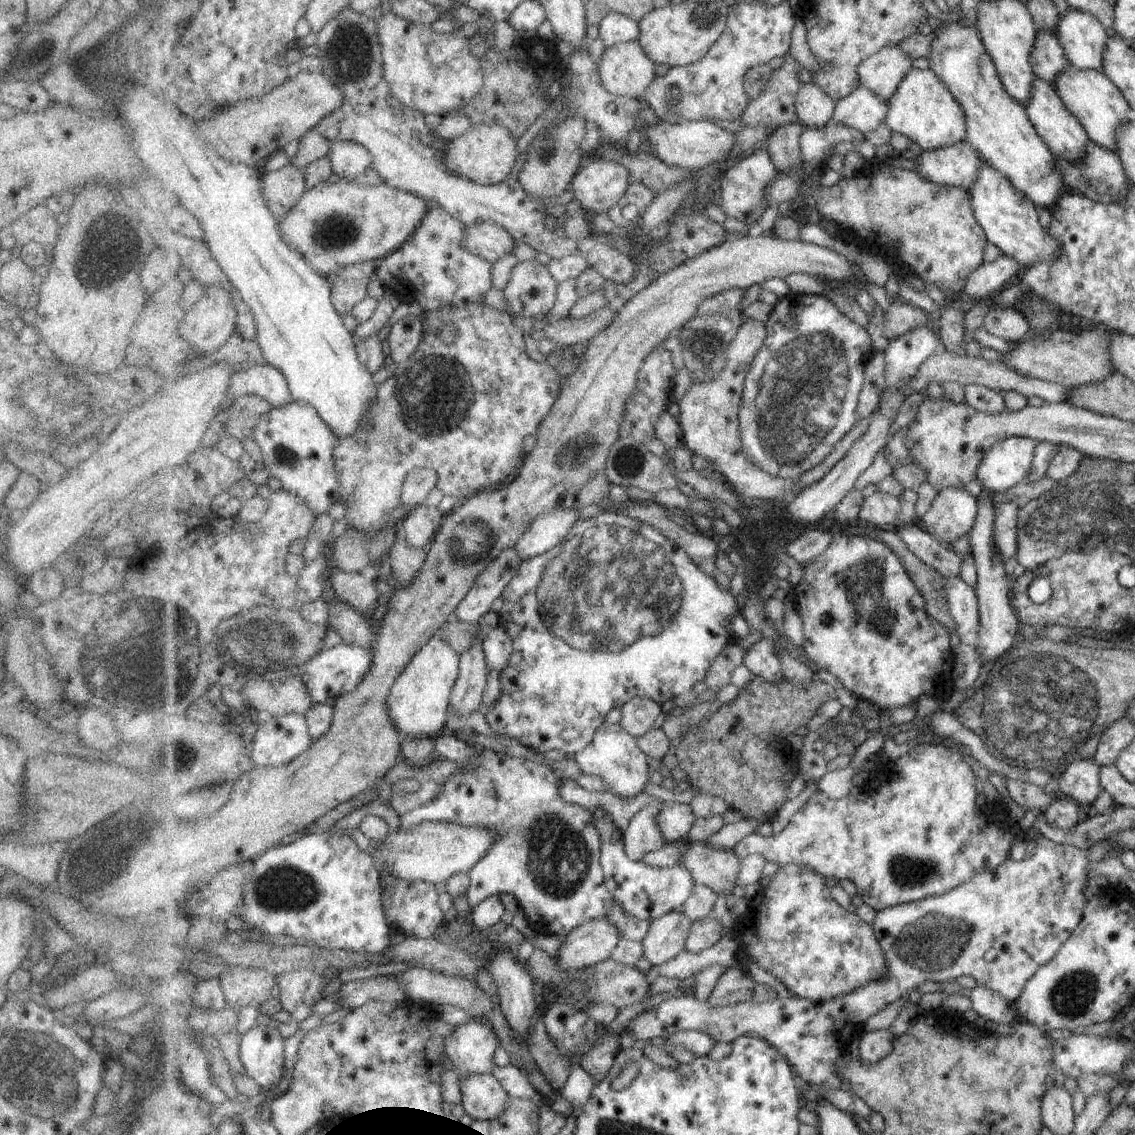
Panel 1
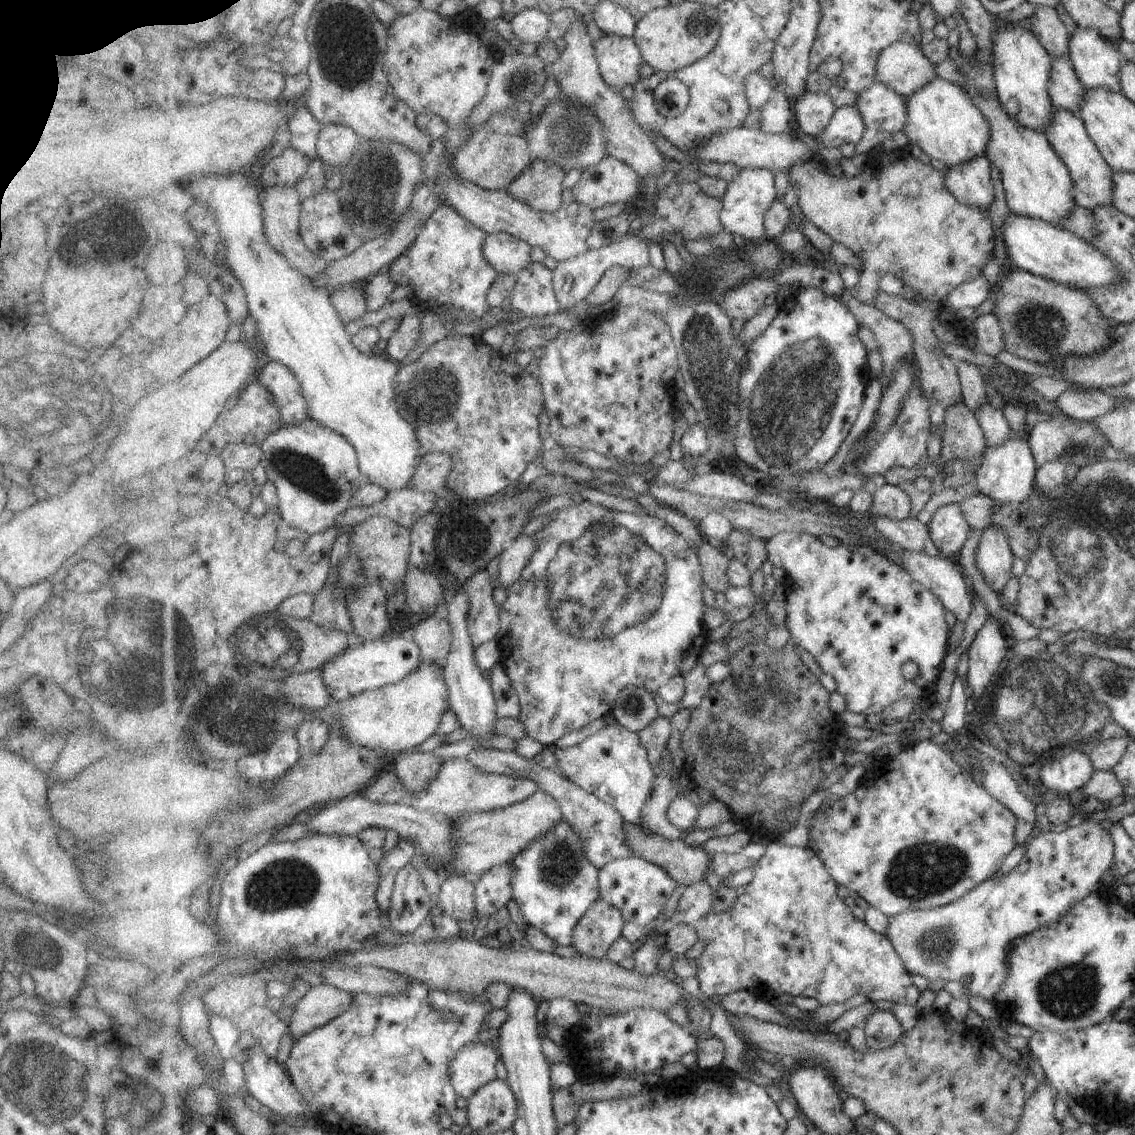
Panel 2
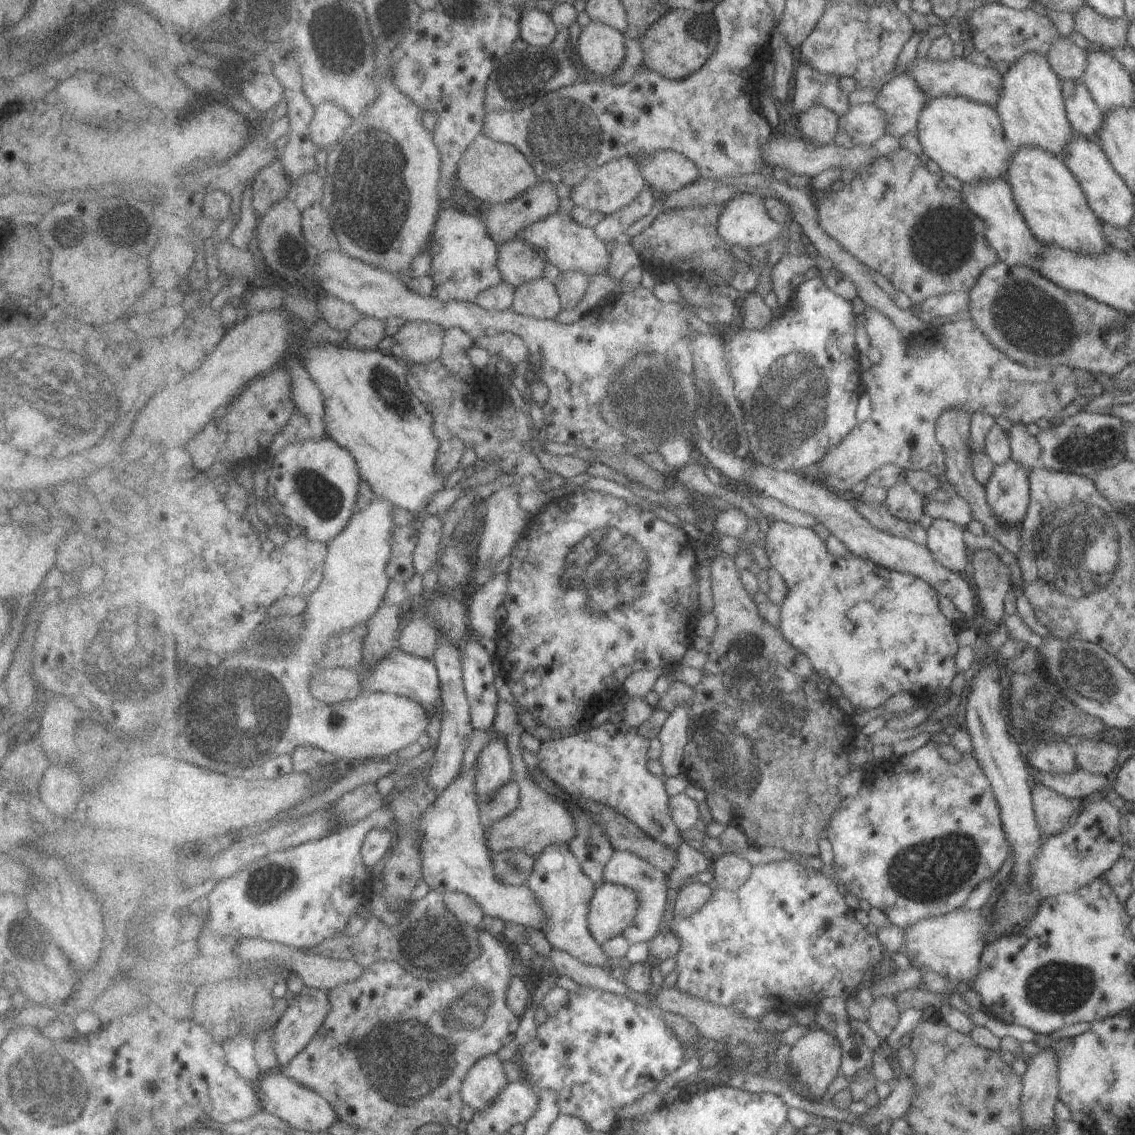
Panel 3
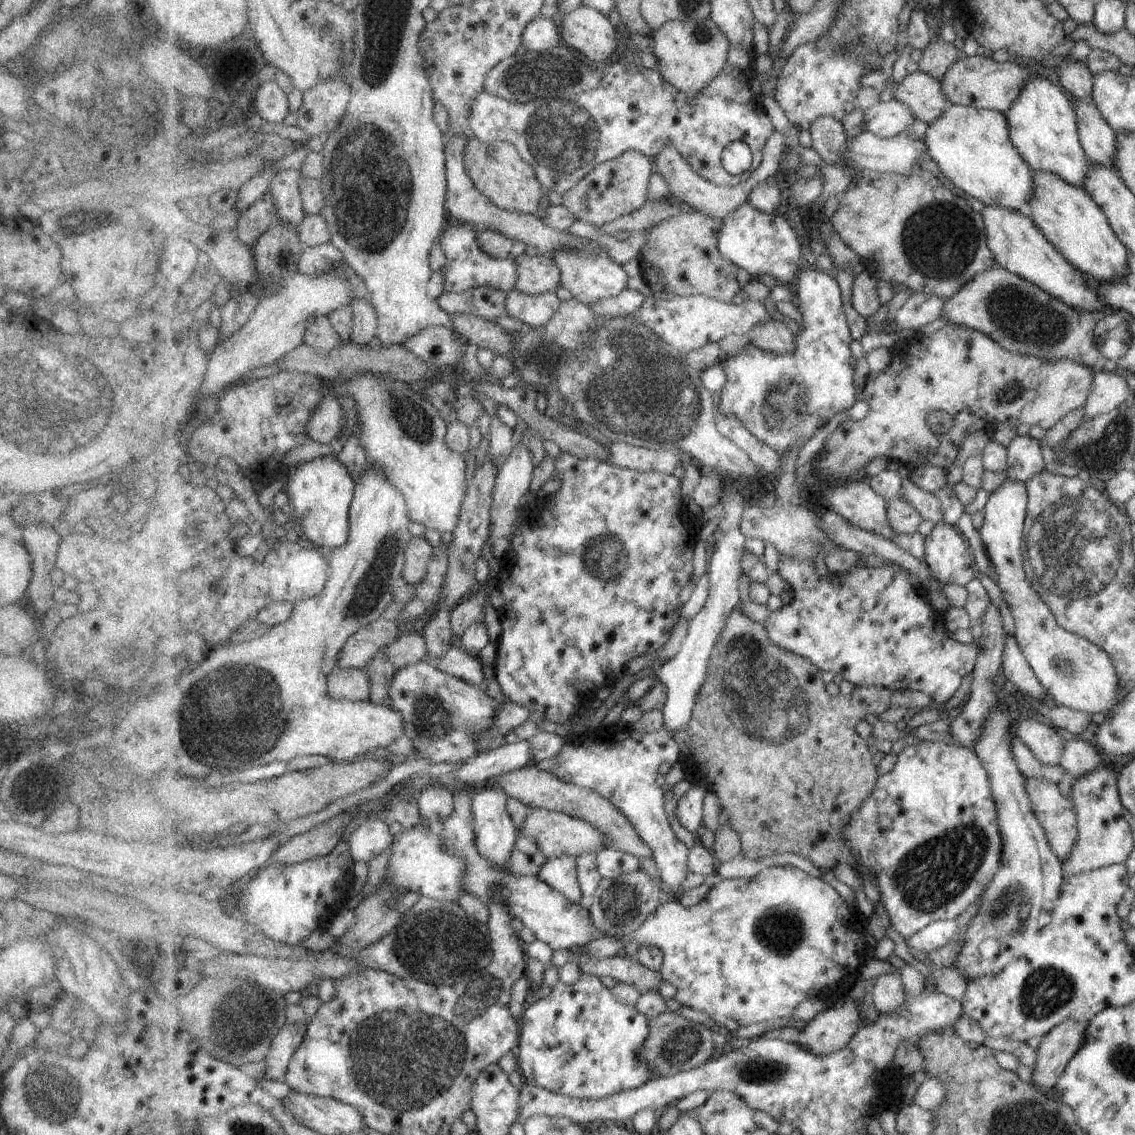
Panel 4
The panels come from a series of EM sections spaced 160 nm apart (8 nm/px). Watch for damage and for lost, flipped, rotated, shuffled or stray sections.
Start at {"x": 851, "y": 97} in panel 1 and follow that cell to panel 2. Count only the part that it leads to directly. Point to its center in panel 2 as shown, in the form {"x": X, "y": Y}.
{"x": 888, "y": 111}

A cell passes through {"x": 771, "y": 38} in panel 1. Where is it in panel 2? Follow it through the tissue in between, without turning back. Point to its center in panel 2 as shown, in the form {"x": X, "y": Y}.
{"x": 719, "y": 102}

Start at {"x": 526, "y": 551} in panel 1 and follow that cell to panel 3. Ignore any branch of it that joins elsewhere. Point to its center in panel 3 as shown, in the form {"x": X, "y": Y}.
{"x": 484, "y": 614}

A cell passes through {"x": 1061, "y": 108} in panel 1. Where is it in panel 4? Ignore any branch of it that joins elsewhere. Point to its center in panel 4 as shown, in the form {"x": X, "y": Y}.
{"x": 1104, "y": 184}

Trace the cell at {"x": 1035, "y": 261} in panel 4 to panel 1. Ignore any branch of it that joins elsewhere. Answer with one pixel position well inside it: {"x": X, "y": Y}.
{"x": 961, "y": 165}

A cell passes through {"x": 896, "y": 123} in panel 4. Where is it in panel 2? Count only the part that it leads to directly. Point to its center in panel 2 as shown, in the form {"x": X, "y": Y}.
{"x": 850, "y": 127}

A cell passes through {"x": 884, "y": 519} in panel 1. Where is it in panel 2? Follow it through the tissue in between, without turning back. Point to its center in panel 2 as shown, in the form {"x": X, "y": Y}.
{"x": 891, "y": 501}

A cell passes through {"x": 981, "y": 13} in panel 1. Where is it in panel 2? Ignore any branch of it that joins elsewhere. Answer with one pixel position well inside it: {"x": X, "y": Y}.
{"x": 1024, "y": 69}

